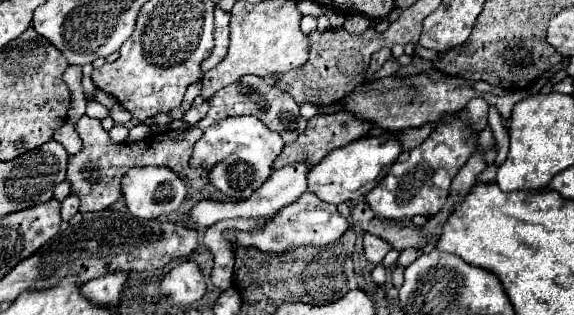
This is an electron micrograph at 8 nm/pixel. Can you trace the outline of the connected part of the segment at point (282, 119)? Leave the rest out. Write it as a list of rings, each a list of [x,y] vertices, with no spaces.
[[[246,75],[246,77],[238,79],[236,83],[220,89],[210,99],[210,109],[198,125],[202,125],[202,129],[208,129],[208,125],[212,125],[212,123],[216,123],[224,117],[236,117],[236,115],[254,115],[254,117],[258,117],[270,131],[280,133],[284,143],[292,143],[292,139],[302,135],[304,129],[306,129],[306,119],[300,115],[298,103],[292,99],[292,95],[288,95],[286,91],[276,89],[272,85],[266,85],[264,79],[254,77],[254,75]]]

